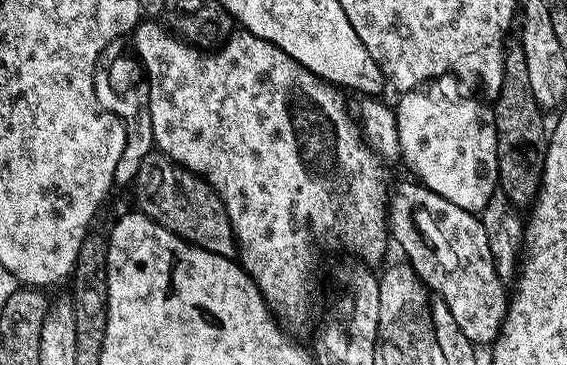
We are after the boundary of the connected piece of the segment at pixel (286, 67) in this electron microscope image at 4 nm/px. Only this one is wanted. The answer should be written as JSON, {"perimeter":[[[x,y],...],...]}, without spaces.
{"perimeter":[[[142,21],[133,28],[132,39],[133,47],[137,50],[137,55],[141,58],[146,73],[149,74],[147,82],[149,84],[151,128],[154,130],[156,150],[173,160],[174,163],[178,163],[180,167],[188,169],[192,175],[205,179],[213,186],[213,191],[221,198],[227,209],[231,229],[237,238],[239,262],[242,269],[253,278],[265,300],[282,320],[301,319],[309,311],[309,278],[313,275],[313,262],[317,259],[317,239],[321,243],[338,243],[339,246],[354,251],[357,254],[354,256],[366,265],[374,265],[373,263],[379,262],[384,257],[385,250],[391,247],[387,222],[387,196],[391,191],[391,183],[385,180],[386,164],[381,156],[366,143],[358,120],[354,116],[352,119],[348,109],[345,108],[344,97],[346,96],[338,88],[312,75],[306,67],[296,63],[287,53],[283,53],[283,49],[248,33],[234,33],[216,49],[208,51],[178,39],[164,22]]]}

